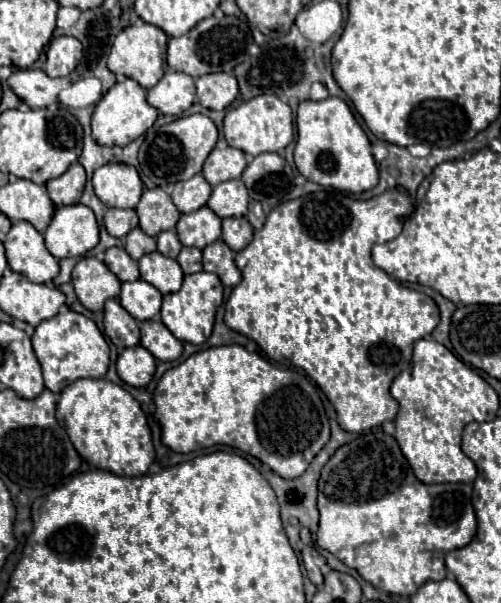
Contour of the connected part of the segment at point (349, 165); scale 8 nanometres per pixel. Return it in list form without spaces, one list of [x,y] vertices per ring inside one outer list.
[[[326,98],[320,102],[300,102],[296,112],[296,128],[298,140],[294,148],[294,162],[306,180],[352,194],[366,192],[378,184],[378,166],[372,156],[370,140],[344,100]]]

